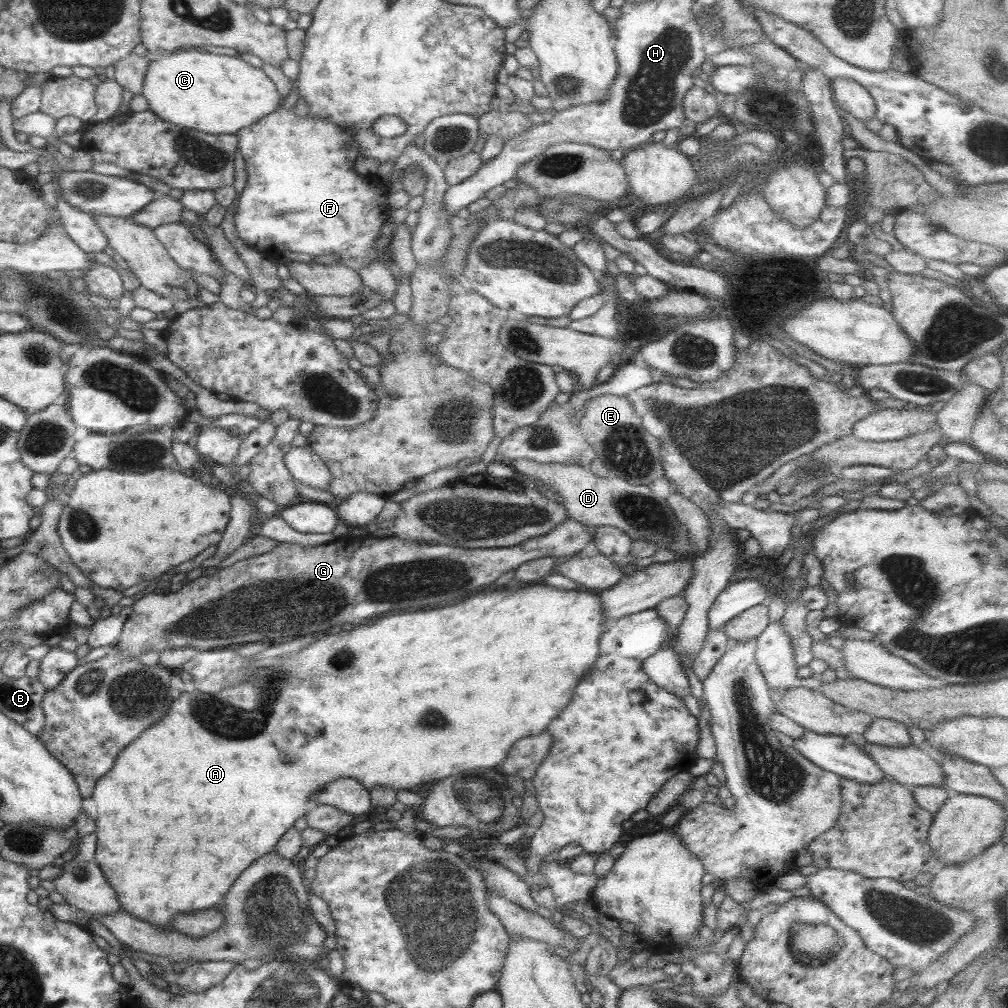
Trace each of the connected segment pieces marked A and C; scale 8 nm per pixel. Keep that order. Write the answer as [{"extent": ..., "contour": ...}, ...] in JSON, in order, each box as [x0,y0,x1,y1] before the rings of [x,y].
[{"extent":[90,582,605,931],"contour":[[[544,582],[523,584],[515,591],[475,594],[455,605],[437,607],[425,612],[391,614],[379,618],[371,626],[363,624],[355,626],[353,630],[349,628],[349,632],[329,634],[323,638],[319,636],[319,640],[293,654],[287,654],[287,658],[283,658],[279,664],[273,664],[271,672],[267,672],[267,668],[261,668],[257,670],[257,676],[253,674],[249,680],[209,696],[191,687],[180,693],[172,692],[163,718],[147,730],[143,730],[135,741],[129,742],[117,754],[111,769],[99,777],[93,786],[90,798],[98,817],[95,822],[96,847],[92,862],[95,862],[109,886],[115,891],[121,910],[152,927],[169,931],[168,926],[174,914],[216,908],[231,882],[241,874],[241,870],[270,852],[279,837],[293,826],[293,822],[308,812],[313,795],[337,778],[355,778],[367,792],[373,787],[407,791],[418,784],[441,781],[442,777],[455,773],[495,769],[503,762],[513,742],[521,738],[535,737],[545,731],[549,722],[553,721],[569,702],[571,692],[582,678],[582,674],[598,657],[598,638],[604,630],[605,622],[602,620],[602,609],[597,594],[585,590],[557,589],[545,585]]]},{"extent":[140,50,282,135],"contour":[[[197,50],[176,51],[159,60],[149,61],[140,94],[148,104],[147,110],[156,114],[161,120],[184,129],[195,129],[212,135],[235,135],[241,128],[267,116],[282,101],[275,85],[260,68],[249,65],[242,58],[217,56]]]}]

